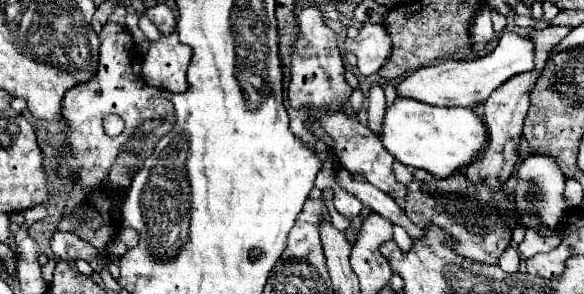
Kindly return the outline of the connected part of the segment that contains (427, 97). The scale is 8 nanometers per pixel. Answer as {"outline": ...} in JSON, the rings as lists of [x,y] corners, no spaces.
{"outline":[[[504,29],[496,49],[480,59],[460,61],[460,59],[448,59],[440,65],[420,67],[412,75],[408,75],[396,89],[400,97],[412,97],[430,105],[440,107],[474,107],[476,103],[482,103],[490,97],[494,89],[498,89],[506,79],[526,73],[534,69],[534,43],[528,35],[520,35],[512,29]]]}

